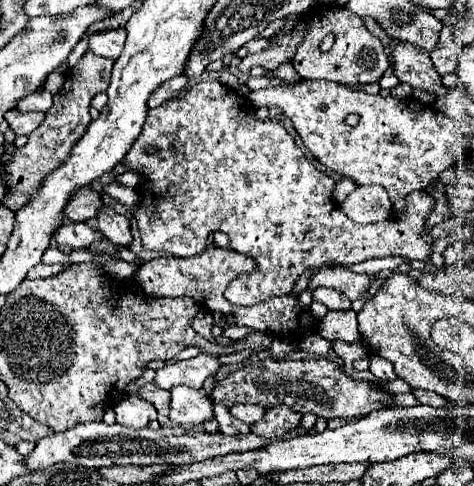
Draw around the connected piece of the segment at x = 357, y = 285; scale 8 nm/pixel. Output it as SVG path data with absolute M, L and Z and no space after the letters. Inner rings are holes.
M326 267L310 277L308 289L314 291L316 287L330 287L342 291L350 301L356 301L370 287L370 283L370 275L358 275L348 267Z

